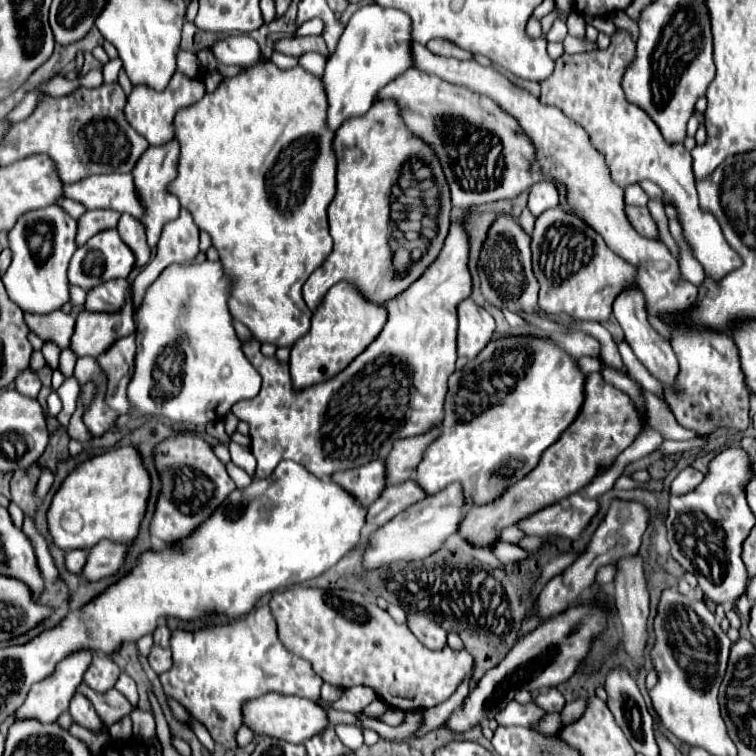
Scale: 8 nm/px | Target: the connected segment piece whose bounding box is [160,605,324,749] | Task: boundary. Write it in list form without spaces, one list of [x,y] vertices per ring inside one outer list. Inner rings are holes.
[[[268,605],[252,609],[248,615],[228,620],[227,623],[212,622],[209,627],[204,627],[194,633],[174,631],[170,637],[170,651],[172,651],[172,661],[174,661],[172,669],[160,675],[164,693],[180,701],[196,717],[196,721],[200,721],[208,729],[212,739],[218,745],[228,747],[228,749],[236,747],[234,733],[242,725],[242,711],[240,711],[242,701],[248,701],[250,697],[260,697],[262,693],[268,693],[268,691],[290,693],[290,695],[298,695],[310,701],[320,699],[320,687],[324,681],[314,673],[308,661],[286,651],[286,647],[278,639],[276,621]]]

